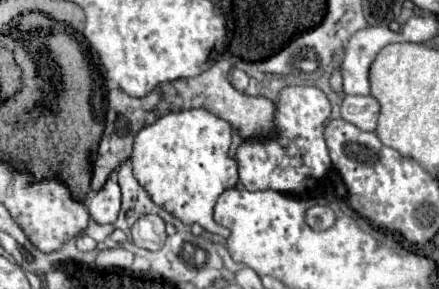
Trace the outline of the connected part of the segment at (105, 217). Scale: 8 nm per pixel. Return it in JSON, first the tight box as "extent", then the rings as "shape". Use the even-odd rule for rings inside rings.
{"extent":[88,178,120,224],"shape":[[[108,178],[102,190],[88,200],[88,212],[96,224],[112,224],[120,212],[120,186],[116,178]]]}

